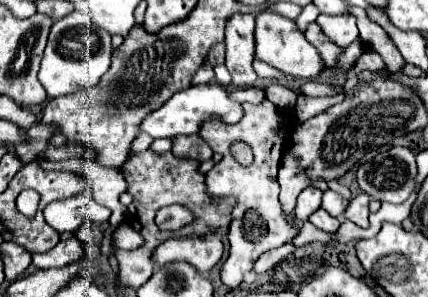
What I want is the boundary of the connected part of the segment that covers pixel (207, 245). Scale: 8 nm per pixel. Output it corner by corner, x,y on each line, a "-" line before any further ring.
219,234
205,238
171,238
160,244
153,252
152,258
159,266
171,262
187,262
197,268
201,276
219,262
223,254
223,244

